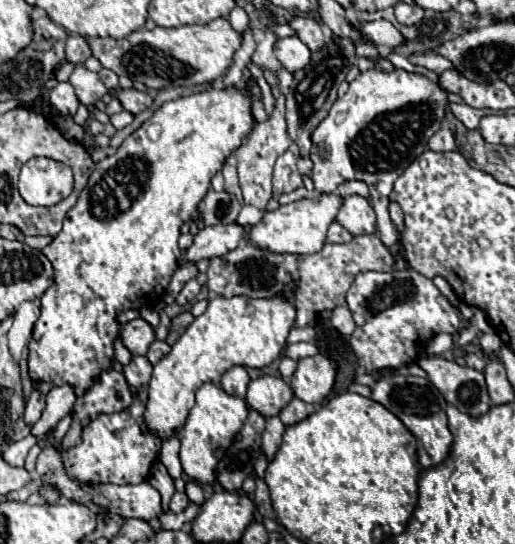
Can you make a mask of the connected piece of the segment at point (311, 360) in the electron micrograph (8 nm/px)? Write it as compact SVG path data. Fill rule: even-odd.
M314 355L298 361L296 373L290 377L294 393L306 403L322 403L332 391L336 367L324 355Z

